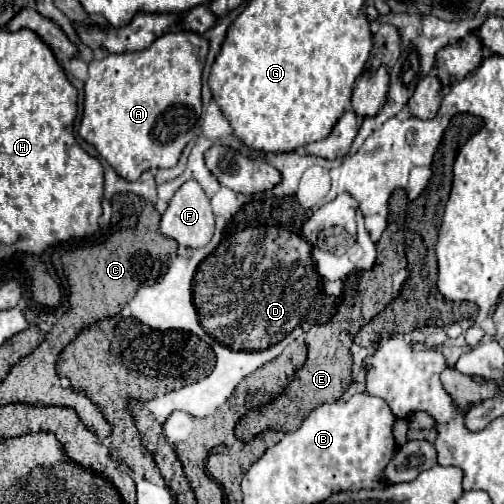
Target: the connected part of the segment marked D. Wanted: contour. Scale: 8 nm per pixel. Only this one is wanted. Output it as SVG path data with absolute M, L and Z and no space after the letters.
M256 227L228 237L208 255L194 277L194 305L202 327L222 345L234 351L268 349L282 341L306 315L314 295L318 293L320 275L310 257L312 245L306 239L278 227Z

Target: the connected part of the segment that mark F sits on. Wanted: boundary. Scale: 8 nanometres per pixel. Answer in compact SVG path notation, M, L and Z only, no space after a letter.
M186 181L172 197L162 215L162 233L190 249L200 249L212 239L214 213L196 181Z

